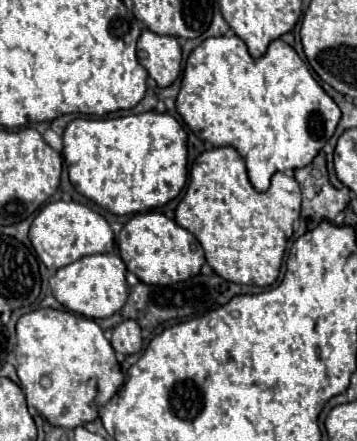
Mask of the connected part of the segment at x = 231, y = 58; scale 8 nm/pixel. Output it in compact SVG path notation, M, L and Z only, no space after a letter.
M237 35L209 37L197 49L193 49L185 63L175 107L201 141L211 143L213 147L237 149L237 153L245 159L249 181L257 191L269 189L269 179L273 173L309 165L321 147L331 139L341 119L339 107L321 89L293 47L281 39L275 39L263 57L253 59L247 45Z

